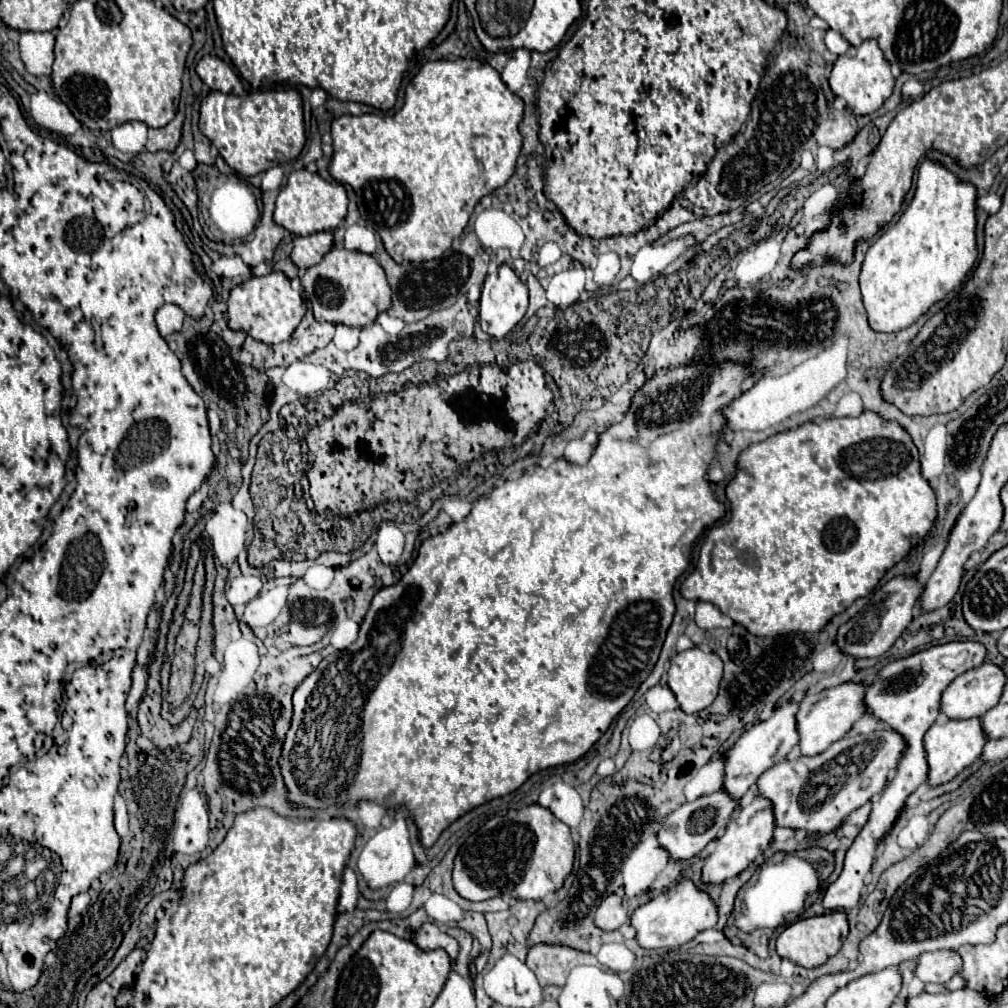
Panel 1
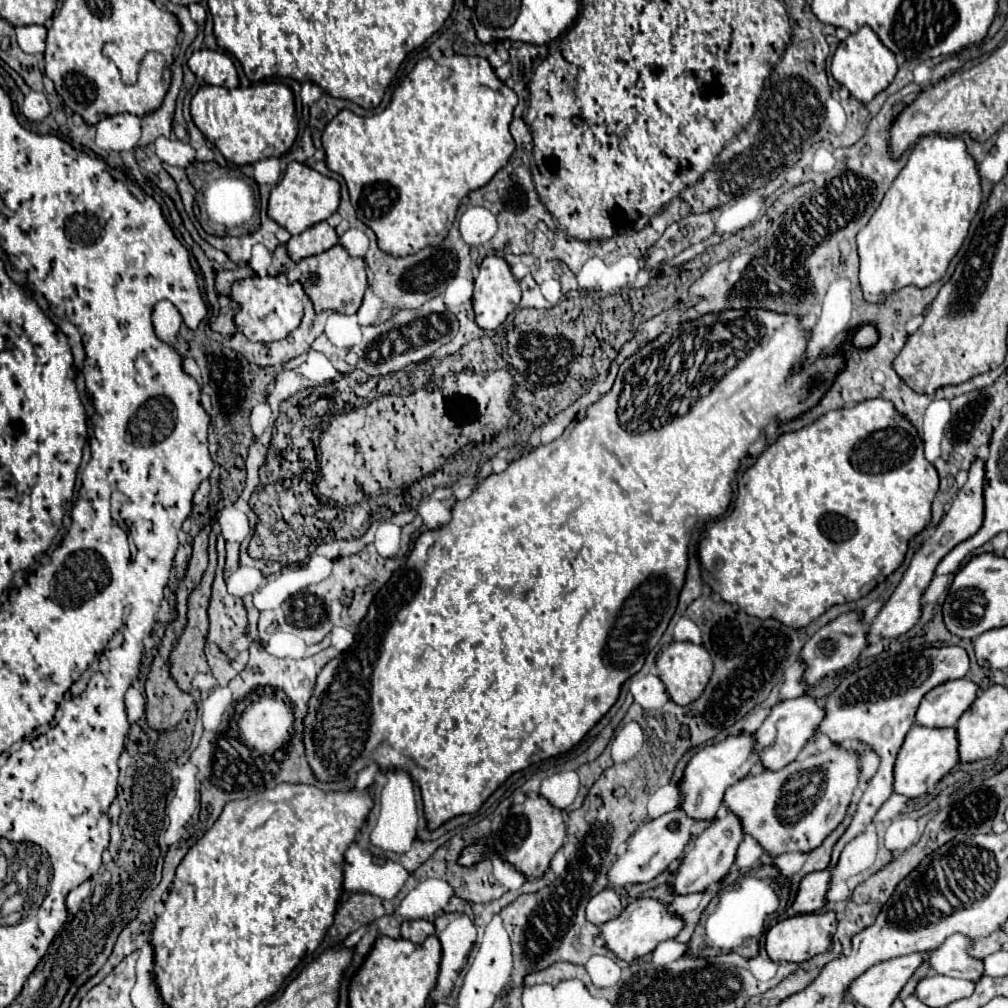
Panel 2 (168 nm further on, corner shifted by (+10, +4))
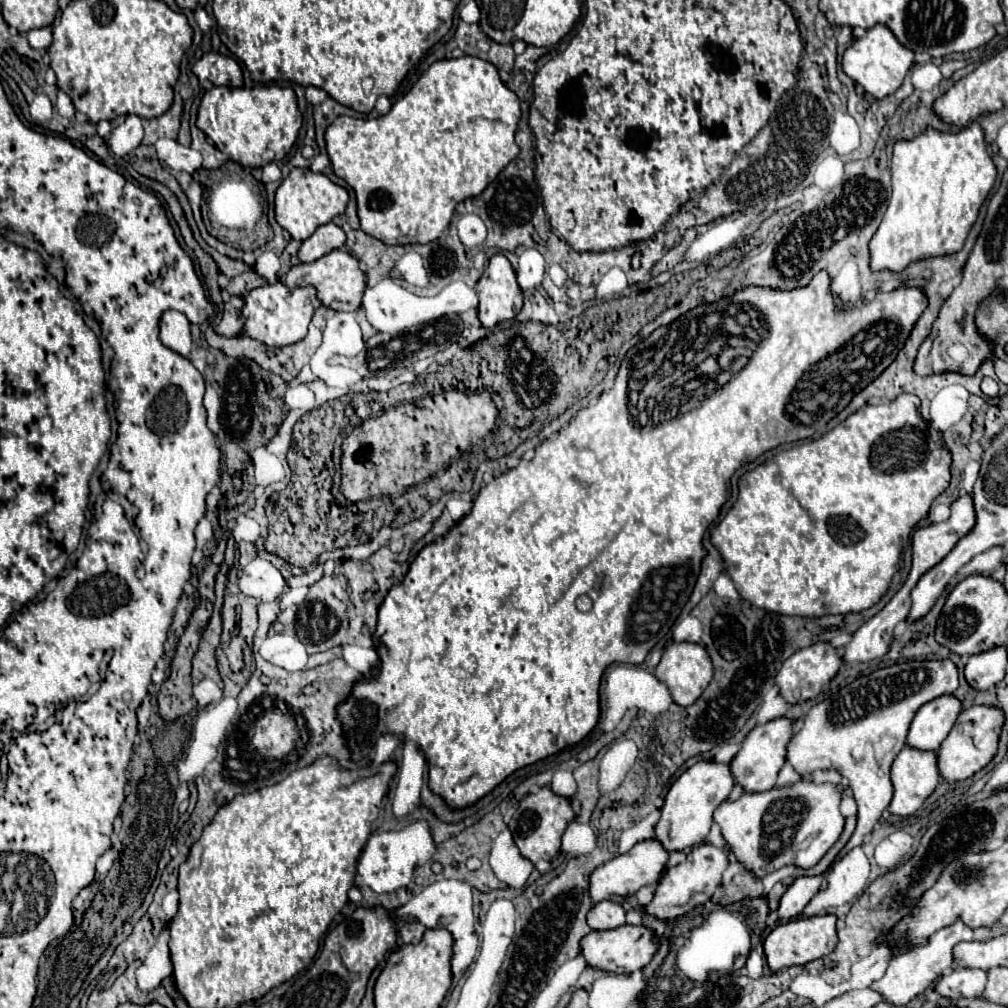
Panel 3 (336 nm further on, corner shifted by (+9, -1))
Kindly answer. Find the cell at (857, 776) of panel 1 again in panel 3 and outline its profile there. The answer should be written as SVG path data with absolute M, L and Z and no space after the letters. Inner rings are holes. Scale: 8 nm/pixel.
M800 781L792 787L776 787L764 793L742 793L734 803L724 801L716 809L714 821L720 825L730 853L750 873L762 879L786 865L802 869L814 867L838 841L844 829L844 817L838 805L840 791L834 783L816 787L812 781Z

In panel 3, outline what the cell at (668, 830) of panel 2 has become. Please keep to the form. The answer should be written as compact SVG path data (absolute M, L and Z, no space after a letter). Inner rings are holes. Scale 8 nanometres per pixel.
M648 839L648 841L642 841L642 843L634 845L628 853L616 855L608 863L596 867L592 871L592 875L590 875L590 887L588 887L592 903L600 903L604 899L608 899L608 901L620 901L622 897L636 895L636 891L640 887L644 887L644 885L658 883L658 879L662 877L664 863L668 861L668 857L670 855L666 853L666 849L662 849L662 845L658 845L658 841Z

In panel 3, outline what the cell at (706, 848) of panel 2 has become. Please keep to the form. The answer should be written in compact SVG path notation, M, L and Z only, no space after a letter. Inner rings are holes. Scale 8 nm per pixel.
M706 843L694 847L688 853L684 863L680 863L676 867L670 867L664 873L664 877L658 881L656 891L654 891L654 899L644 907L644 915L656 917L656 919L666 921L666 923L672 923L678 917L682 917L688 911L692 911L694 907L704 905L712 897L714 889L720 885L722 873L724 873L726 867L728 867L726 849L716 849L716 847L706 845Z

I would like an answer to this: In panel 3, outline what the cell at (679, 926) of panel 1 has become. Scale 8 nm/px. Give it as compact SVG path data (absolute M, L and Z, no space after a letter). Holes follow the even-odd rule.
M622 925L610 931L590 931L580 941L580 955L594 969L610 971L610 973L632 973L650 963L658 945L652 941L652 933L644 925Z

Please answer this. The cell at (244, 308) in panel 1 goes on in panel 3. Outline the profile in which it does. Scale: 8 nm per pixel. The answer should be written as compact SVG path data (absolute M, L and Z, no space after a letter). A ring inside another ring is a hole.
M284 283L258 287L258 289L250 291L244 297L244 301L246 301L246 305L242 309L242 315L246 317L244 333L270 347L284 347L284 345L294 345L298 341L302 341L306 337L308 323L312 321L314 311L320 305L314 287L288 289Z

